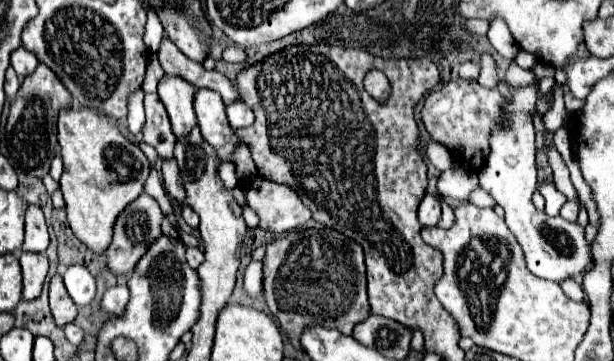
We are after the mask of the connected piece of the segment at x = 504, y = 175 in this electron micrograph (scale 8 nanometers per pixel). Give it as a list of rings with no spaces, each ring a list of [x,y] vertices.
[[[530,86],[516,88],[510,98],[506,98],[506,118],[494,130],[490,138],[490,156],[480,172],[480,186],[504,208],[506,224],[522,244],[526,264],[530,272],[544,280],[574,278],[580,272],[588,272],[594,266],[592,246],[586,240],[584,228],[576,222],[566,222],[564,218],[548,218],[542,210],[532,204],[532,194],[536,192],[536,148],[534,148],[534,110],[536,110],[536,90]]]

